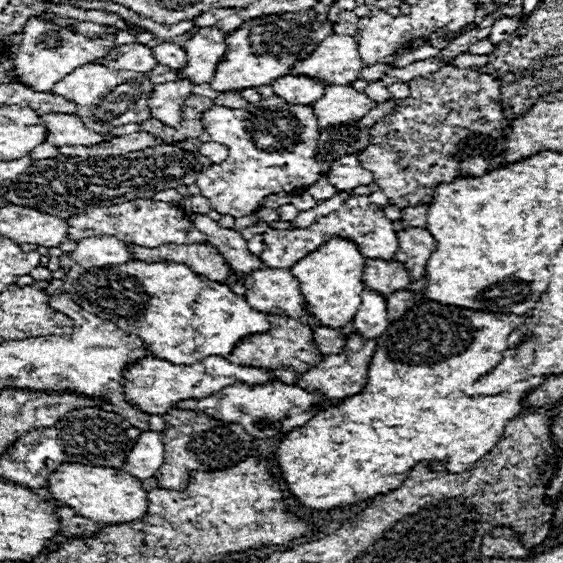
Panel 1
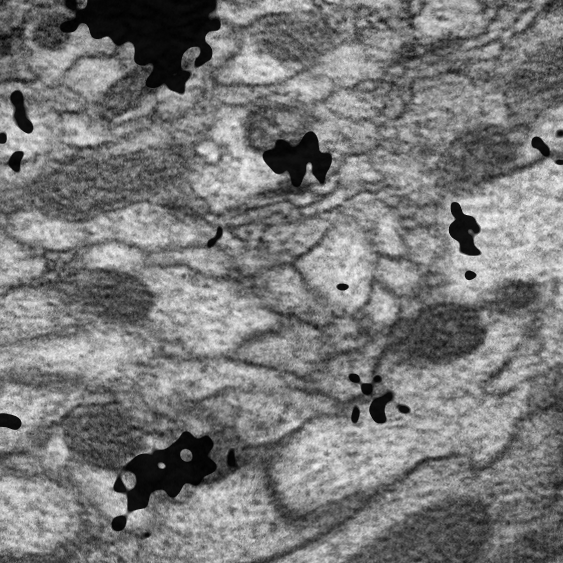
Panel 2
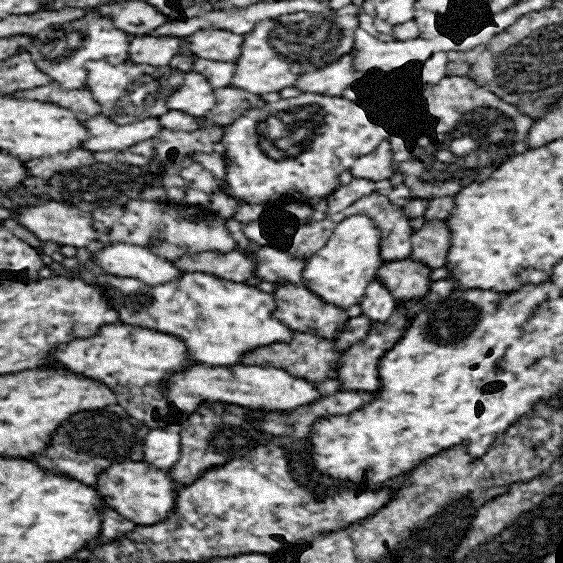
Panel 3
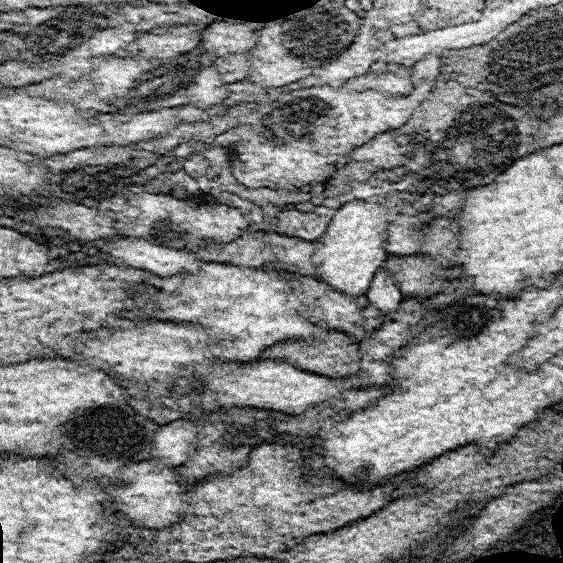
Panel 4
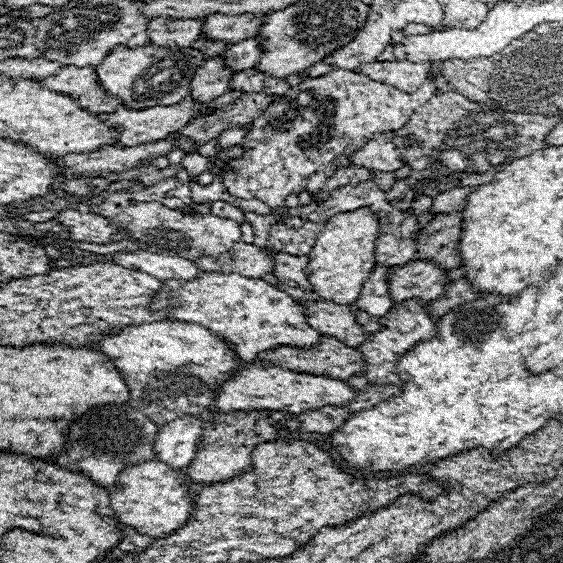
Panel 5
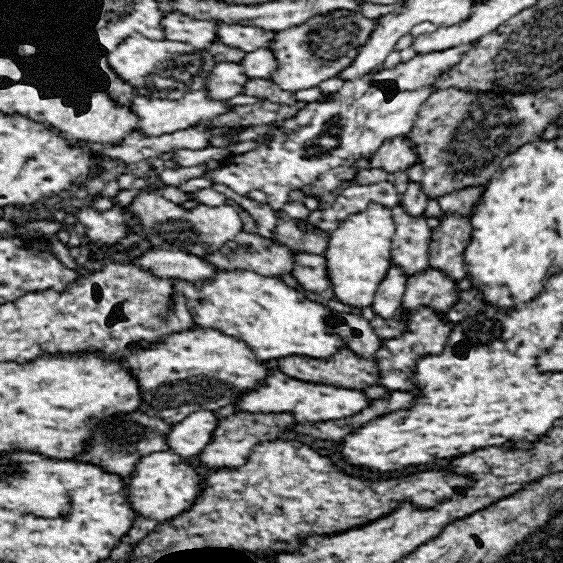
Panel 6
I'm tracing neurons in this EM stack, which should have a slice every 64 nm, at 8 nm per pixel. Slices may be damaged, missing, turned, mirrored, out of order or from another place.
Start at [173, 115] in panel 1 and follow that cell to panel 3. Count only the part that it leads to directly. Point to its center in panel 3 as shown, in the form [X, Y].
[195, 98]

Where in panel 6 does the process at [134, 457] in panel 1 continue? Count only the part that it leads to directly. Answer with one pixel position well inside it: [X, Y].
[189, 437]

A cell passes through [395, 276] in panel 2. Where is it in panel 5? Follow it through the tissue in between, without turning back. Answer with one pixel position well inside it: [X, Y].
[420, 281]

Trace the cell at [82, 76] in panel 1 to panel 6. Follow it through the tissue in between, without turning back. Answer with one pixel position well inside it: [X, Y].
[156, 70]

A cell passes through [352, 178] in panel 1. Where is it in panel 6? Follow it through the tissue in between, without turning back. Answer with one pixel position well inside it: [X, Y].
[396, 155]

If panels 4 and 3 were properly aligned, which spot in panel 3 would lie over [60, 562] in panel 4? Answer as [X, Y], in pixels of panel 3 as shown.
[59, 555]

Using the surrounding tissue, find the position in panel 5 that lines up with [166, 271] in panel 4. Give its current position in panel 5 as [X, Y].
[160, 275]

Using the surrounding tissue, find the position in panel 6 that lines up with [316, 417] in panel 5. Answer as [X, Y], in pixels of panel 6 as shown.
[317, 424]

